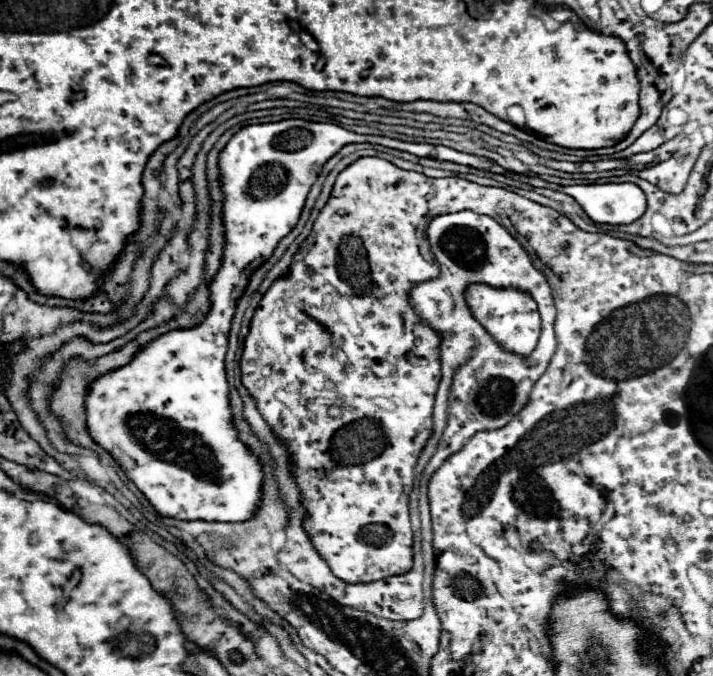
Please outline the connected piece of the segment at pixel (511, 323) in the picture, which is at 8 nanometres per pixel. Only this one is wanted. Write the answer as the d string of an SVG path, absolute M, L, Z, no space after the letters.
M471 285L467 291L467 301L475 319L485 325L485 329L495 337L497 343L521 355L529 355L533 351L541 329L541 319L537 313L537 303L529 295L517 289L495 289L489 285Z

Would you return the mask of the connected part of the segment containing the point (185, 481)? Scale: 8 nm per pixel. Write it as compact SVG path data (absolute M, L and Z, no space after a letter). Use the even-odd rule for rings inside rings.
M285 119L279 123L265 123L247 125L239 133L231 137L227 147L221 151L219 169L221 169L221 183L225 193L223 205L223 223L227 231L227 243L223 253L223 265L219 273L211 281L211 311L207 313L205 321L193 329L171 331L157 341L149 343L145 349L137 353L137 357L123 369L117 369L109 375L99 377L89 389L87 397L87 425L93 439L109 451L117 463L123 467L127 477L137 485L137 489L149 499L149 503L167 517L175 519L201 519L201 521L247 521L253 517L257 507L261 505L263 493L263 463L253 451L239 441L237 429L233 425L233 411L229 403L229 383L225 377L225 353L227 353L227 337L231 329L231 319L235 315L237 301L241 299L243 291L249 285L251 275L259 269L275 251L277 243L291 233L297 225L307 193L311 185L317 181L323 165L343 147L349 143L379 143L391 149L409 151L417 157L435 157L443 161L453 161L461 165L469 165L483 171L493 171L501 175L509 175L513 179L525 181L533 187L549 187L571 195L583 211L595 223L609 223L609 225L623 225L637 221L645 209L645 193L635 183L593 183L593 185L553 185L539 177L527 177L511 173L487 157L477 157L469 153L455 151L445 145L429 145L429 143L407 143L401 139L391 139L383 135L359 135L347 131L335 123L313 123L305 119Z

